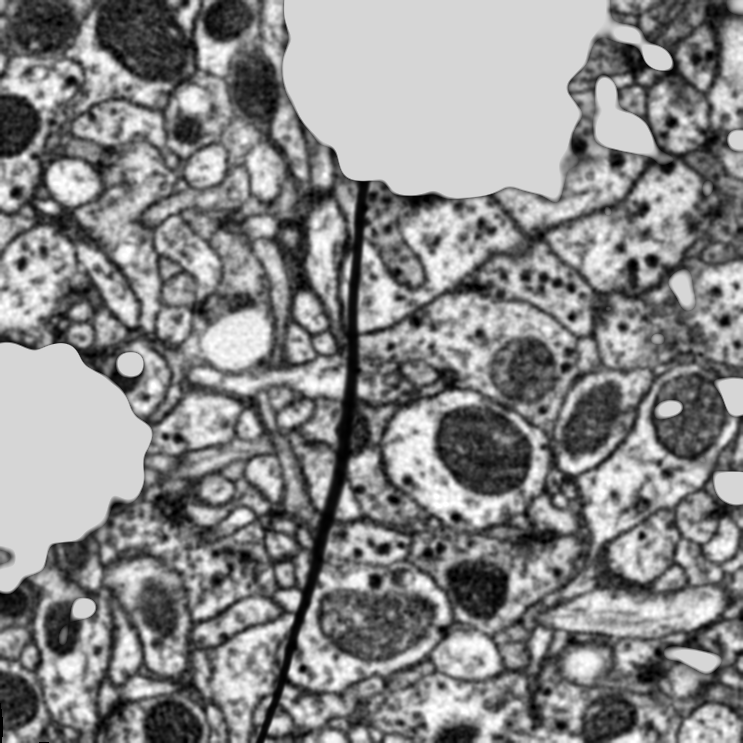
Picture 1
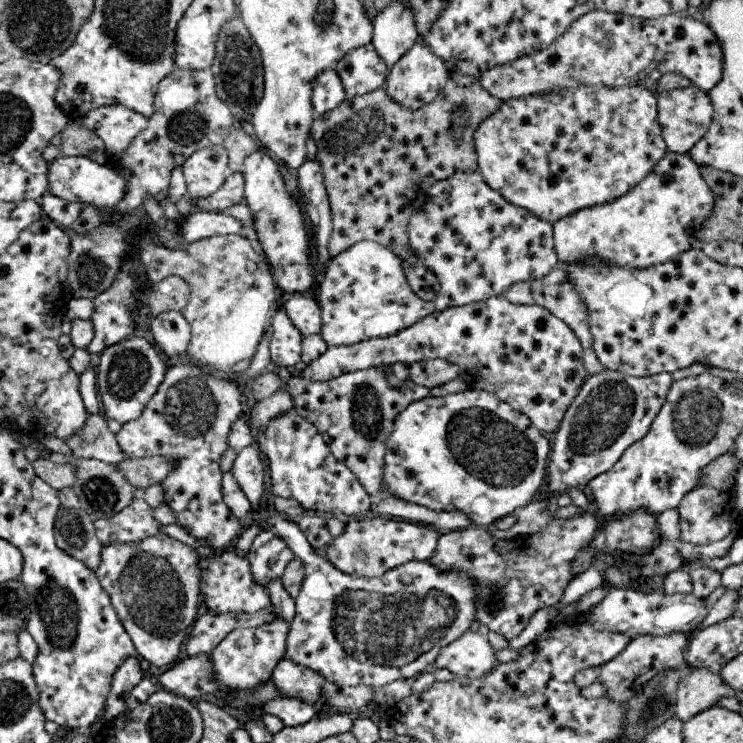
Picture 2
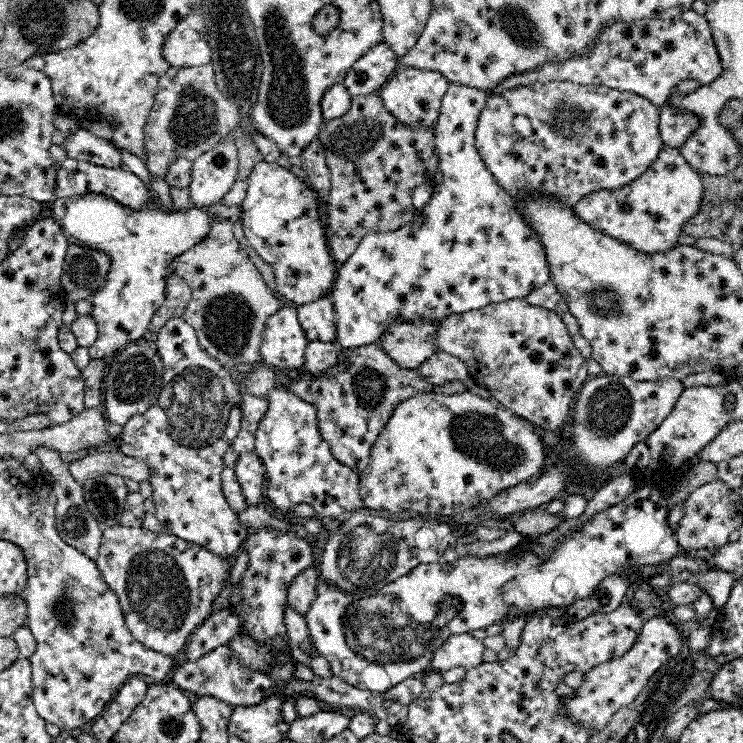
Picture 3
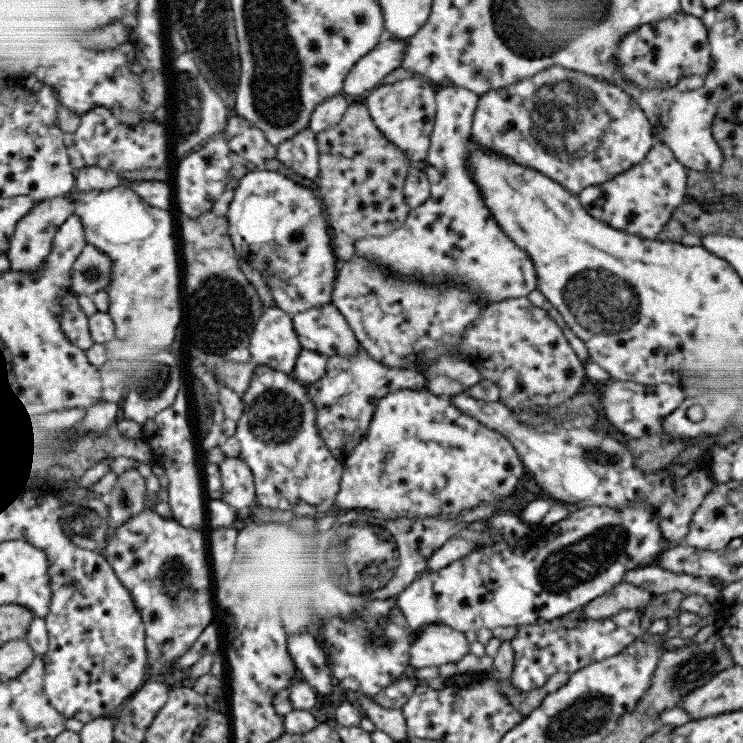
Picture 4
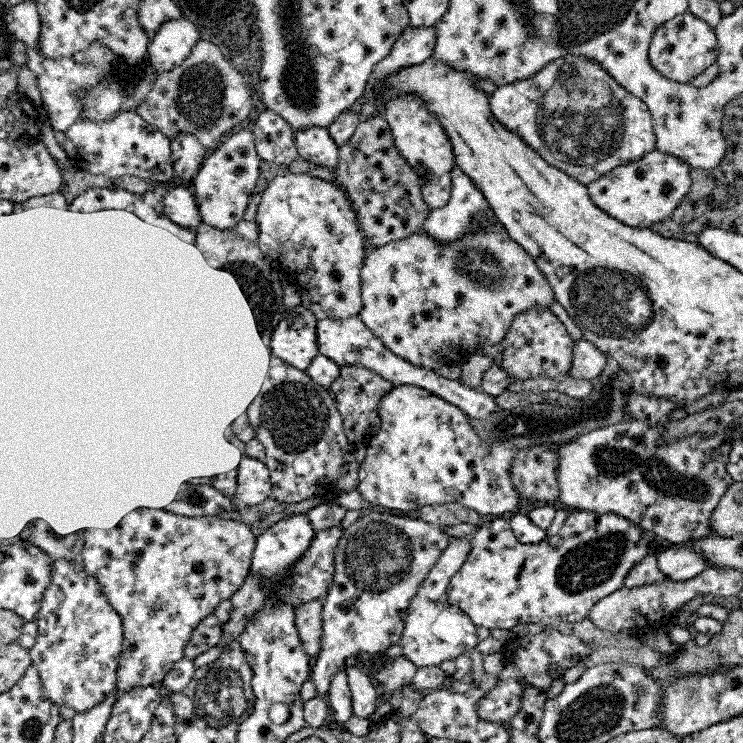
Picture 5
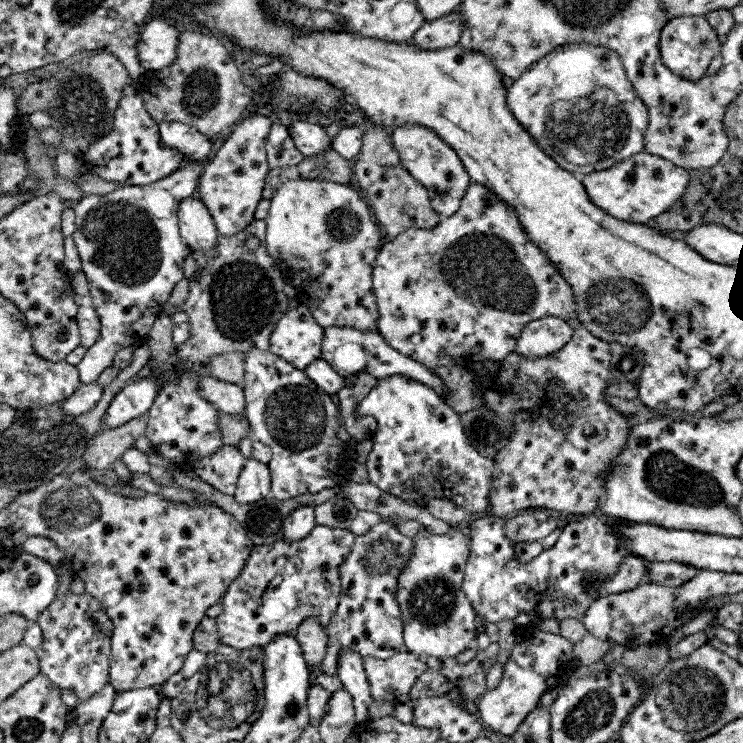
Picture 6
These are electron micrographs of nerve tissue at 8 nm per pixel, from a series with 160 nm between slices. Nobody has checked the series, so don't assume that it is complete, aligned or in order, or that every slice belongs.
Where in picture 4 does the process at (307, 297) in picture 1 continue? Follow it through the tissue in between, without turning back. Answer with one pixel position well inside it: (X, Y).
(321, 330)

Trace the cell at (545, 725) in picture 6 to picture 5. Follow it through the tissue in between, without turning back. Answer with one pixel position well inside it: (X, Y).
(522, 731)

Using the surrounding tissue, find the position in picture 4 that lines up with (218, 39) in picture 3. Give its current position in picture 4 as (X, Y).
(196, 41)

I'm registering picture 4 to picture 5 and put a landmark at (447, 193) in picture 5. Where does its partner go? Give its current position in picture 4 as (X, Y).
(438, 194)

